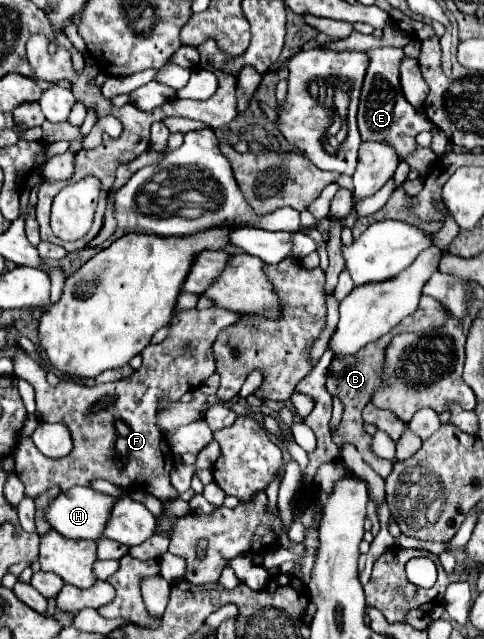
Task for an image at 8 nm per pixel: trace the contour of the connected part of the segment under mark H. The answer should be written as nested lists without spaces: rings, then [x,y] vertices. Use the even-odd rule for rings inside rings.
[[[73,486],[67,492],[61,492],[47,508],[45,518],[49,520],[51,528],[61,532],[67,538],[85,538],[85,540],[99,540],[103,536],[103,528],[107,526],[107,520],[111,516],[111,508],[121,498],[127,498],[129,492],[121,490],[119,496],[111,496],[107,492],[97,492],[87,486]]]

